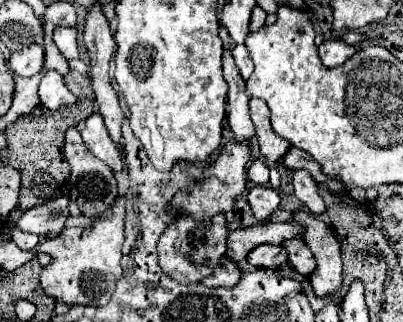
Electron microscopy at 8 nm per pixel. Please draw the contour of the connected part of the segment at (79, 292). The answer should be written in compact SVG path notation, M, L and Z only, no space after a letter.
M120 195L112 205L112 213L108 217L98 217L92 227L70 227L38 245L38 251L44 251L52 257L52 261L42 267L40 273L42 289L50 297L66 305L108 305L116 283L124 275L120 267L120 249L124 241L124 205L126 197Z

